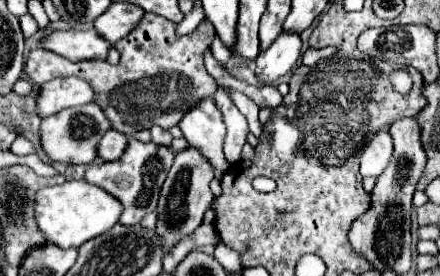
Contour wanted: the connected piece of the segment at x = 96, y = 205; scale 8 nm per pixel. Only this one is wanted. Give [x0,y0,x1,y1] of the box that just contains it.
[35,181,123,249]

